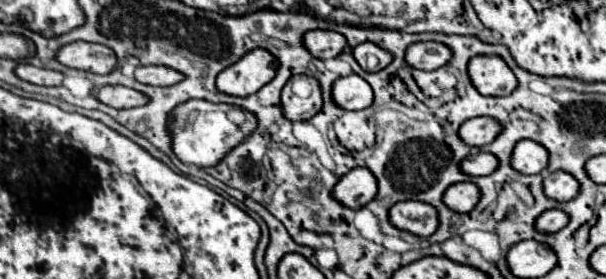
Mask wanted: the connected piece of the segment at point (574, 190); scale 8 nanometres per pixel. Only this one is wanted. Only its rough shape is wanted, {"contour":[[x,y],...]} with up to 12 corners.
{"contour":[[545,172],[547,198],[569,202],[579,182],[567,172]]}

